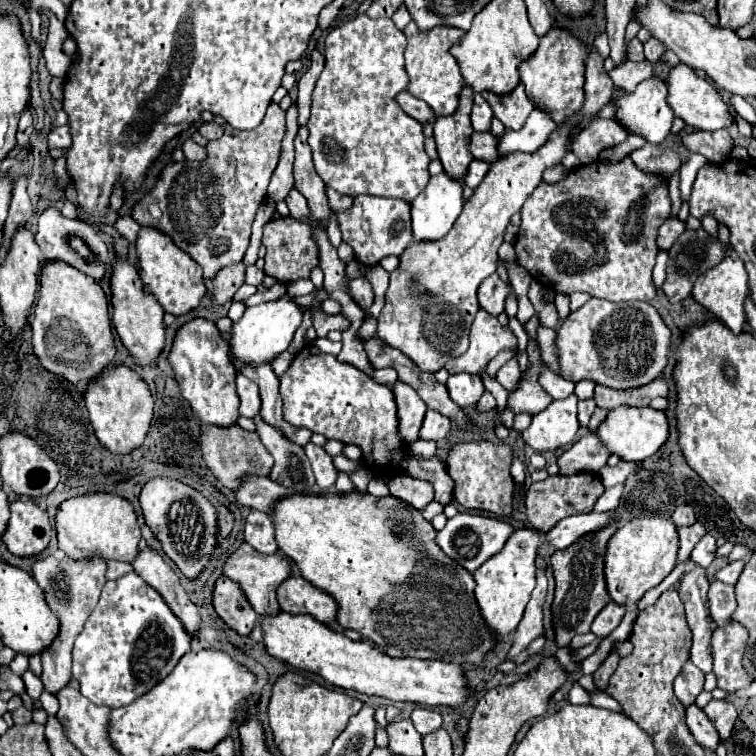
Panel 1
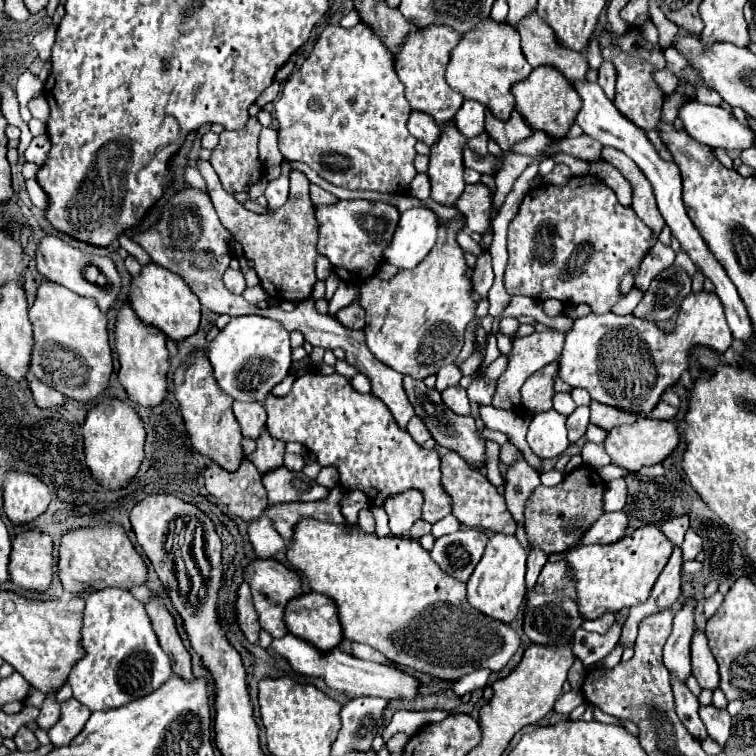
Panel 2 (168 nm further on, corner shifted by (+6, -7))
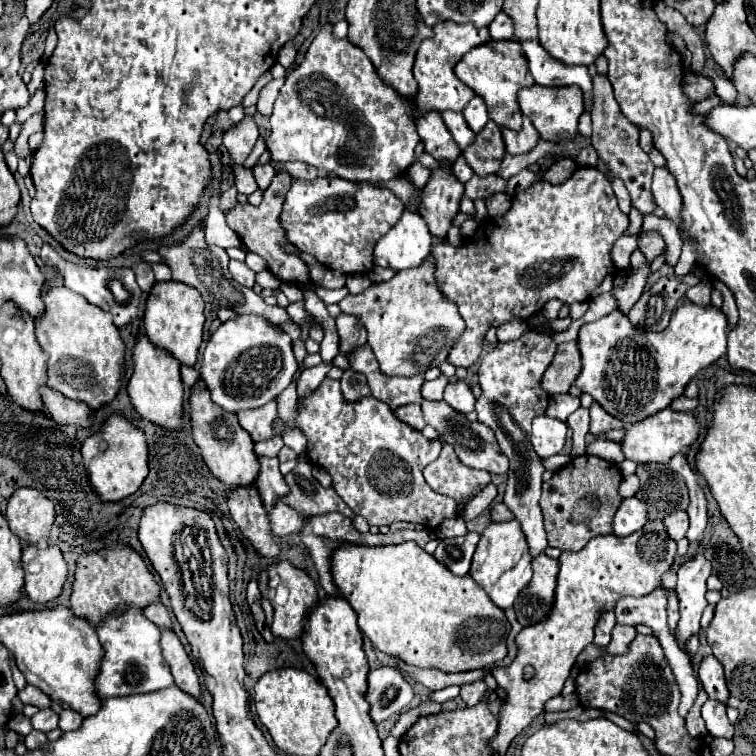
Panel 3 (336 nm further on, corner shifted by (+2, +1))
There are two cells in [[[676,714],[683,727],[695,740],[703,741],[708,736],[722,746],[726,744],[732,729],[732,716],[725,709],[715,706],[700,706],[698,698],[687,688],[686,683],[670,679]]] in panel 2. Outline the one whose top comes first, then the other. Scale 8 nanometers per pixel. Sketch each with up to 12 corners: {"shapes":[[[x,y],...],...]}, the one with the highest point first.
{"shapes":[[[670,679],[676,714],[695,740],[708,737],[698,698],[686,683]],[[700,706],[708,736],[722,746],[732,729],[725,709]]]}

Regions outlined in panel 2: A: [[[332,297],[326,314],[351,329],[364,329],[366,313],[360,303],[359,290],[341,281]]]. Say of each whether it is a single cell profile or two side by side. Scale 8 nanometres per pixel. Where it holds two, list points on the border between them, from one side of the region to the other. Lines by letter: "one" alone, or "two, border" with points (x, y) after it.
A: two, border (358, 296), (347, 305), (341, 307), (334, 316)

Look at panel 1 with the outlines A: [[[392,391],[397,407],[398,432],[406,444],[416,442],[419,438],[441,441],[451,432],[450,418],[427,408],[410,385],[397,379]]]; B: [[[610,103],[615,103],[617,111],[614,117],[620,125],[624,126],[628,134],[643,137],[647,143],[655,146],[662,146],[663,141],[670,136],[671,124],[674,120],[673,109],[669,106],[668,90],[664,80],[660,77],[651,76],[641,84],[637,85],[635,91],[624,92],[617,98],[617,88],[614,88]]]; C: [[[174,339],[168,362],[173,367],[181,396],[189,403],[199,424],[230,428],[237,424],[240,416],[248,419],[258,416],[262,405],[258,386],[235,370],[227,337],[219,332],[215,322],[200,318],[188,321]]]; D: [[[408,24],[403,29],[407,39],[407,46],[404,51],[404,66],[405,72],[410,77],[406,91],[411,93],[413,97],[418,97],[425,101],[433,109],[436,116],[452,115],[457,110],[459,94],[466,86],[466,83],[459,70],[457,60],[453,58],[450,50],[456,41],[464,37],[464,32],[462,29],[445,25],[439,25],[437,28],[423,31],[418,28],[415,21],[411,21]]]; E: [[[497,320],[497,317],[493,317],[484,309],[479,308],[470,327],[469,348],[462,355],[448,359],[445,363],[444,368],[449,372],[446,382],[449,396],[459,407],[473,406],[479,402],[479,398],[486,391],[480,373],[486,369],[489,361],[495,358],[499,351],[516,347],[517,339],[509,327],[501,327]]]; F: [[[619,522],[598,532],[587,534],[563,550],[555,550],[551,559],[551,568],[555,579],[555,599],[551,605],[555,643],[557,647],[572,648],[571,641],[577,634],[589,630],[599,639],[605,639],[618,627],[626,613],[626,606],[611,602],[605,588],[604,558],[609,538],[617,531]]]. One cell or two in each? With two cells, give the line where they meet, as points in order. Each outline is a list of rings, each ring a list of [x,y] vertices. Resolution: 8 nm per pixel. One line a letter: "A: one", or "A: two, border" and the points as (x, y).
A: two, border (427, 408), (418, 431), (419, 437)
B: one
C: two, border (238, 371), (235, 375), (235, 390), (239, 399), (237, 407), (240, 415)
D: one
E: two, border (449, 374), (456, 372), (479, 374)
F: two, border (610, 602), (594, 617), (590, 624), (590, 629)

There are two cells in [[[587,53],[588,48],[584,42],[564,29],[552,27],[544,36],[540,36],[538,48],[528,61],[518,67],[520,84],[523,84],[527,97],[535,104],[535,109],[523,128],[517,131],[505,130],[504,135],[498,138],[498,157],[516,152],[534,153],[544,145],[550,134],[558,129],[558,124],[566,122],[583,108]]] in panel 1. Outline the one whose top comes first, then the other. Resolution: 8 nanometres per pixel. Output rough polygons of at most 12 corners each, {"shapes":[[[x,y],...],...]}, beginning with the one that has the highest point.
{"shapes":[[[552,27],[518,67],[558,124],[583,108],[588,48]],[[535,108],[523,128],[498,138],[498,157],[534,153],[558,123]]]}

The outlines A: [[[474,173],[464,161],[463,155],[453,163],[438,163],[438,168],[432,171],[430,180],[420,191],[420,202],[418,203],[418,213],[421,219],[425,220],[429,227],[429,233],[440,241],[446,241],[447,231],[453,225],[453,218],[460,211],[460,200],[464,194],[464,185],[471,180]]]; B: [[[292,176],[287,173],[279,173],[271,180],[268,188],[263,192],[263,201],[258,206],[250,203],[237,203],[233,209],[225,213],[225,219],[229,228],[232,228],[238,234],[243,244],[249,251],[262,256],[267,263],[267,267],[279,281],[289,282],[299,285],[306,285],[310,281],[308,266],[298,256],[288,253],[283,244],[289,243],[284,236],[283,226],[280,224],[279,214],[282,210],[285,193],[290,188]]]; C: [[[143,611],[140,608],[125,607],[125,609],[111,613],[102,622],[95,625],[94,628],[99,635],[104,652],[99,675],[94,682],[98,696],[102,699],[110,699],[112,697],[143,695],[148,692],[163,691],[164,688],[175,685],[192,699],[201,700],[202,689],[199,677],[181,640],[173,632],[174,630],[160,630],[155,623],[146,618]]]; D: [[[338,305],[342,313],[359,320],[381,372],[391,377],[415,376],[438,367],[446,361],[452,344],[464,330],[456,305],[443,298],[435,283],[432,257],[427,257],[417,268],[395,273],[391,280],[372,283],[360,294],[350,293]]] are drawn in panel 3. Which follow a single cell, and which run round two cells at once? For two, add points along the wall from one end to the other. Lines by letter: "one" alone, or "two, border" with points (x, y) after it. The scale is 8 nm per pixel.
A: two, border (450, 165), (450, 171), (464, 184)
B: one
C: two, border (160, 630), (159, 644), (161, 652), (174, 684)
D: one

